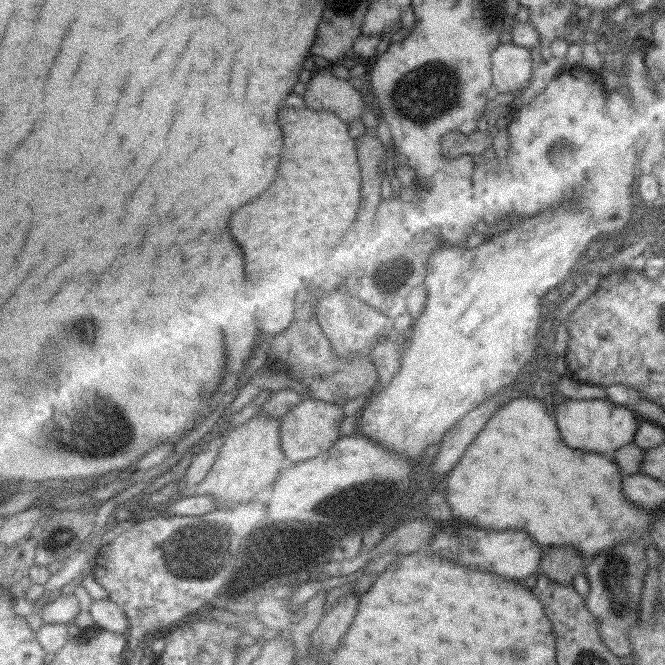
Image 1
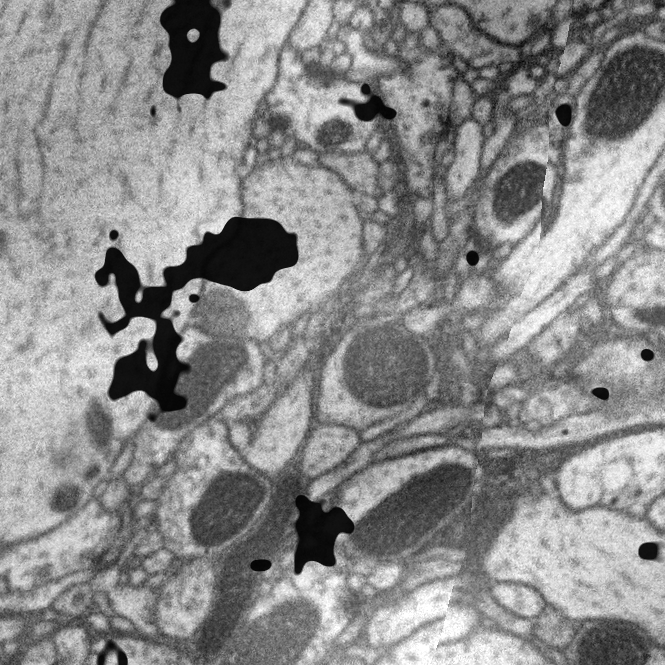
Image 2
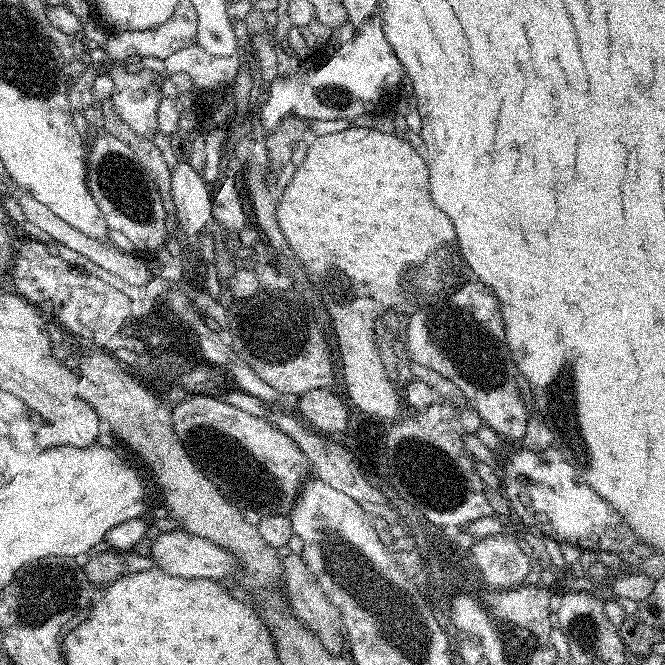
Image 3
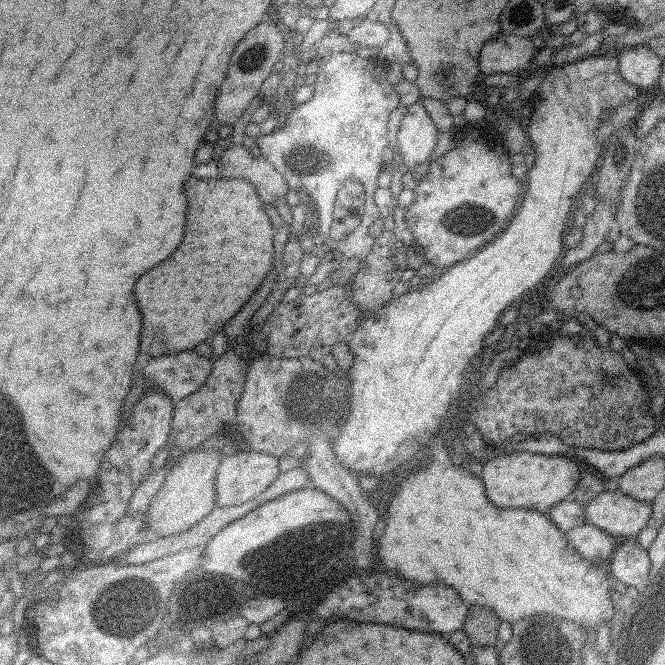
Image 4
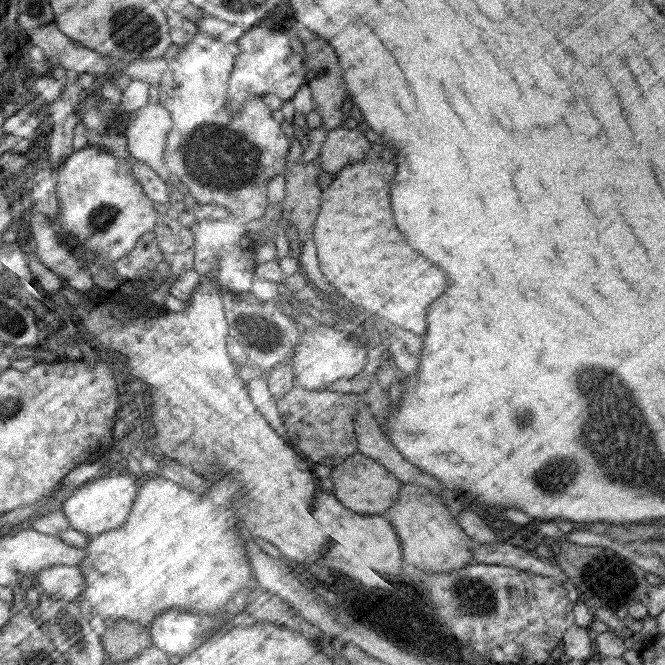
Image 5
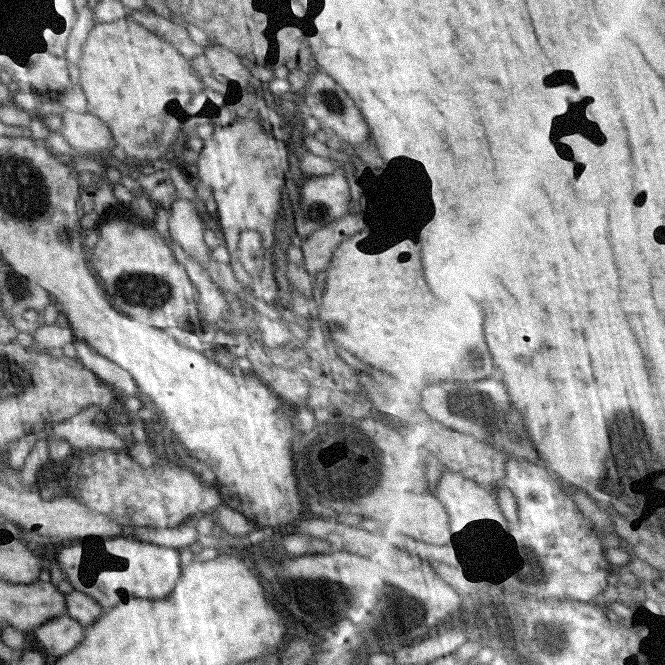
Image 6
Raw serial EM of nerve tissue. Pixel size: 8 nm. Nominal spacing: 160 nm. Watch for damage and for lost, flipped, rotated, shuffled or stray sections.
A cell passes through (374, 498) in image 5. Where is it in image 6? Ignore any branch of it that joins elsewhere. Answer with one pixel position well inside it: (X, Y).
(422, 517)

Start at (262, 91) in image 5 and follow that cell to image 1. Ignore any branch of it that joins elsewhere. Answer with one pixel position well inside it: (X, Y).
(381, 14)

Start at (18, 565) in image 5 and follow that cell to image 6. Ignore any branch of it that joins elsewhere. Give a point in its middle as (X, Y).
(25, 607)

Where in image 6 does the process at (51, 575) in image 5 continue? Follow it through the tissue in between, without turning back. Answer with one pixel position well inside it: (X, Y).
(57, 638)

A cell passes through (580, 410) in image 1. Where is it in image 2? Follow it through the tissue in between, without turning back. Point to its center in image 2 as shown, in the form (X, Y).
(627, 472)

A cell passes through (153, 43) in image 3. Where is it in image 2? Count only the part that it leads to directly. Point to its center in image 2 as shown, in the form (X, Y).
(459, 35)

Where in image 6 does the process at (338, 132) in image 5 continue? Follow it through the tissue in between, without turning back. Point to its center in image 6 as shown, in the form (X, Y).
(318, 249)

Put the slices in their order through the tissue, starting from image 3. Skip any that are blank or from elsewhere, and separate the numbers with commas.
3, 2, 6, 4, 1, 5

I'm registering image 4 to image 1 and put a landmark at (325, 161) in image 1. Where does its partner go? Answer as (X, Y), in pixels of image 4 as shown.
(224, 226)

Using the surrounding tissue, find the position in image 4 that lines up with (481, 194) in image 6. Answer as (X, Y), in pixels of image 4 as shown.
(122, 155)

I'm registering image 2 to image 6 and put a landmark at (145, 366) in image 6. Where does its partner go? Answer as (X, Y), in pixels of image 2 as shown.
(557, 271)

